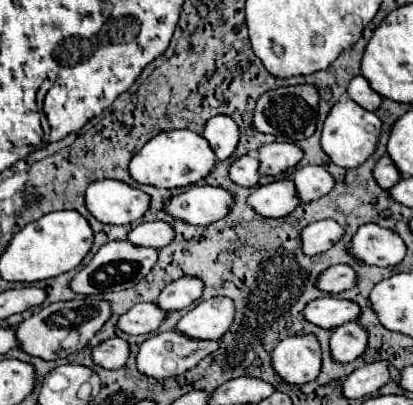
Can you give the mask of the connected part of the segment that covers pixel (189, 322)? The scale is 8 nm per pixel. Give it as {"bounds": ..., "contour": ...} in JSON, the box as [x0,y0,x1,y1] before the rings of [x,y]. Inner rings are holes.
{"bounds":[177,297,235,339],"contour":[[[211,297],[189,311],[177,323],[177,331],[193,339],[221,339],[233,323],[233,317],[235,309],[229,297]]]}

